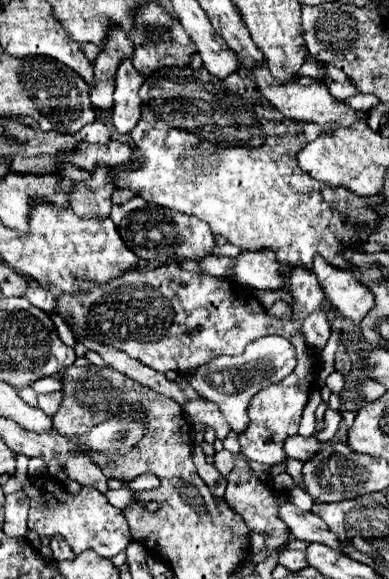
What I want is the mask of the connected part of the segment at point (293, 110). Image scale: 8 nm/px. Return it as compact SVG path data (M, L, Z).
M241 64L239 68L247 70L247 72L257 80L259 92L261 92L271 104L275 104L275 108L279 108L279 112L281 112L283 116L287 116L289 120L315 122L315 124L321 124L321 126L339 124L339 126L343 126L343 128L349 128L349 126L353 126L355 122L369 118L369 112L365 112L365 110L353 110L353 108L347 106L345 102L333 98L333 96L329 94L327 84L323 84L321 80L313 80L313 78L301 76L301 78L297 78L295 82L291 82L291 84L285 84L285 86L279 84L279 86L275 86L275 84L273 84L273 76L271 76L271 72L267 70L267 66L263 66L263 68L245 68L245 66Z

